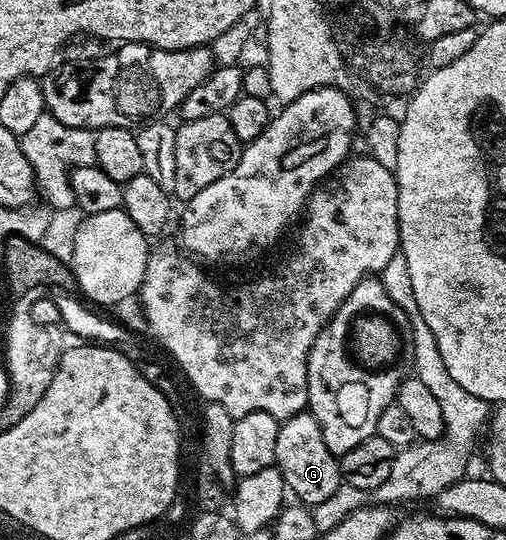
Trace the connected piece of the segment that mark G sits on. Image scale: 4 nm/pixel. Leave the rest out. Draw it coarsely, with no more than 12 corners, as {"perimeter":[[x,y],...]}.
{"perimeter":[[310,412],[282,419],[275,465],[308,508],[341,484]]}

